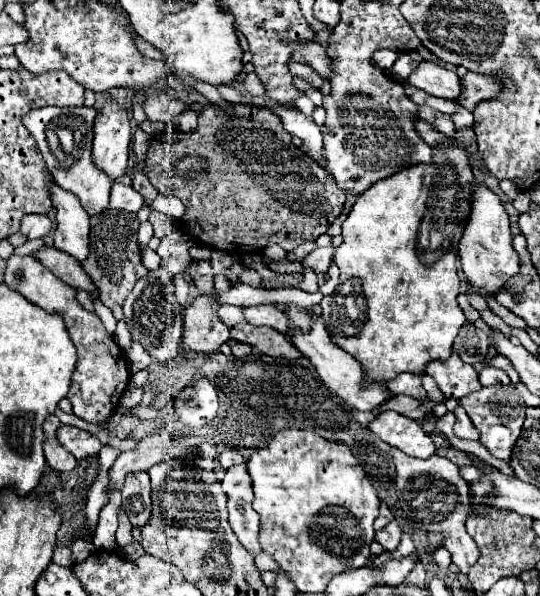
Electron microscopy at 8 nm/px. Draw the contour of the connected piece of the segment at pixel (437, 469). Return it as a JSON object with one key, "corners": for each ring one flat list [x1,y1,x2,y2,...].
{"corners":[[392,449,392,459,396,467,396,493,398,493,398,507,402,509,404,517,412,521,418,529,446,533,446,549,452,555,452,563,460,569,460,573,468,575,470,567,478,561,480,551,474,545,472,537,466,533,466,515,470,511,470,497,468,497,468,483,460,477,458,467,440,455,432,455,428,459,416,459,400,449]]}

